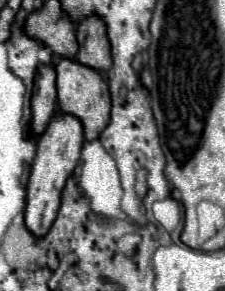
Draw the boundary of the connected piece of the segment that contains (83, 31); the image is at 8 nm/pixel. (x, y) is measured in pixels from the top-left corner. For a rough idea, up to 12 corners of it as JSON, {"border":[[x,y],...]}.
{"border":[[89,17],[77,29],[75,61],[107,79],[113,61],[105,23]]}

